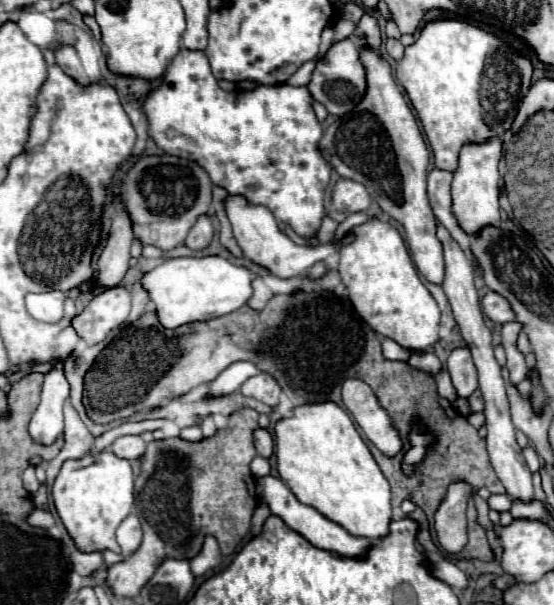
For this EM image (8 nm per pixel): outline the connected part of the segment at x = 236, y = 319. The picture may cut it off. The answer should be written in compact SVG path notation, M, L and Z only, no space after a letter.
M299 291L295 295L275 295L263 311L253 311L245 305L231 315L181 325L179 329L163 329L155 311L149 311L139 321L127 325L107 345L107 351L103 349L99 353L85 375L83 405L93 423L127 419L139 411L157 407L165 399L211 383L235 361L251 361L259 365L261 371L271 373L293 405L335 401L343 407L341 383L357 377L373 389L379 405L389 413L393 427L399 431L399 437L407 437L405 433L409 433L413 417L421 417L437 435L437 443L411 477L403 475L399 455L387 457L367 441L377 465L391 483L395 517L399 517L403 499L409 499L421 507L429 523L433 523L433 515L453 481L469 483L473 493L481 487L491 489L491 485L501 485L489 463L485 439L481 439L477 429L469 425L449 401L437 395L433 375L401 361L387 361L381 355L377 333L359 319L347 299L339 299L333 293Z

